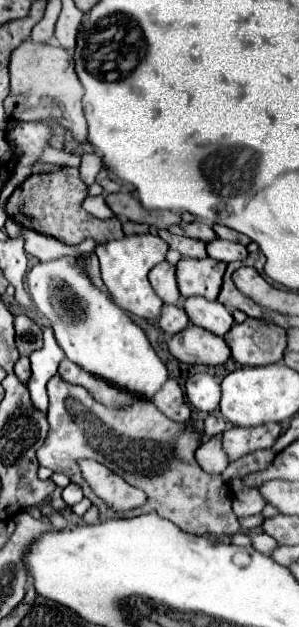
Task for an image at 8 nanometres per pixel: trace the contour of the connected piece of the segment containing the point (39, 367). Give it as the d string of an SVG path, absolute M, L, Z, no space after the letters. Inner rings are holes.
M43 327L43 337L45 337L45 345L29 355L31 371L33 371L31 383L29 383L31 403L41 413L47 411L47 391L45 391L45 385L57 373L57 365L63 359L63 351L59 349L59 345L57 345L57 341L53 337L53 329L51 327Z

